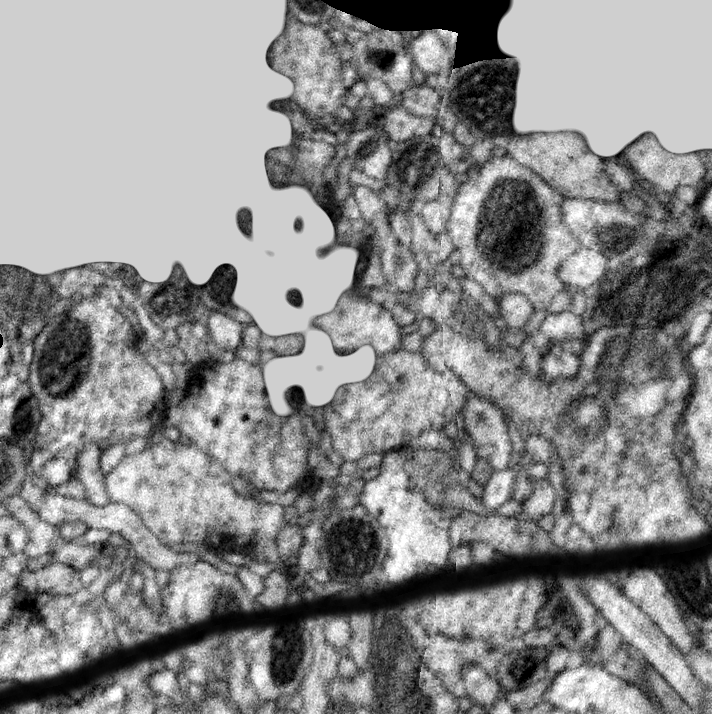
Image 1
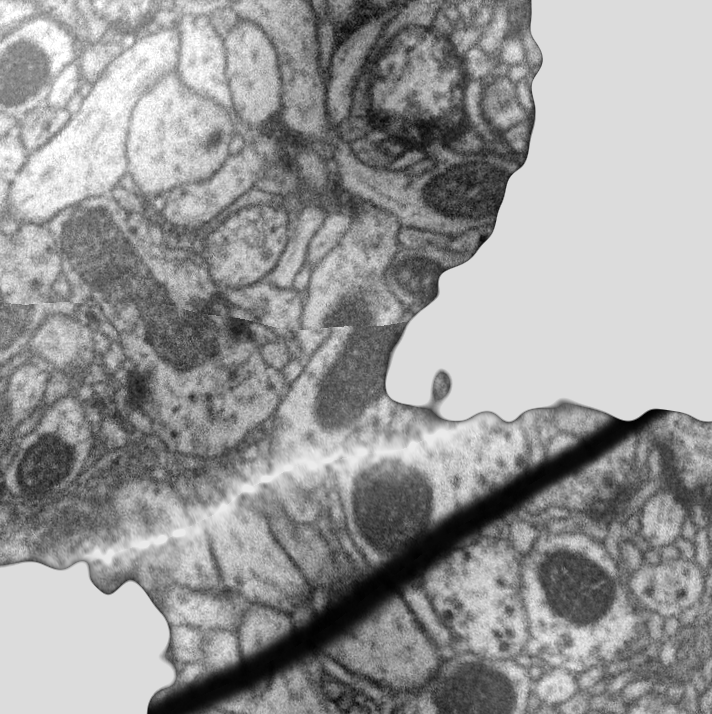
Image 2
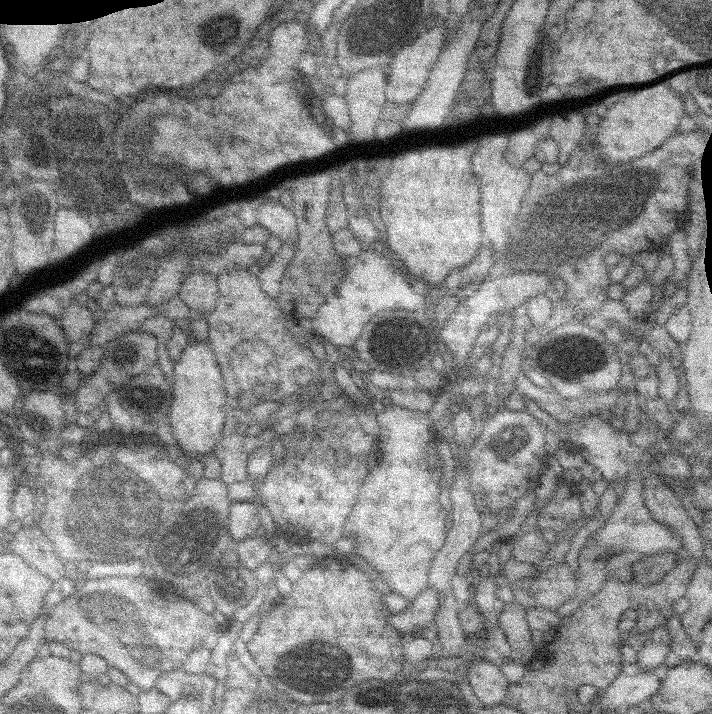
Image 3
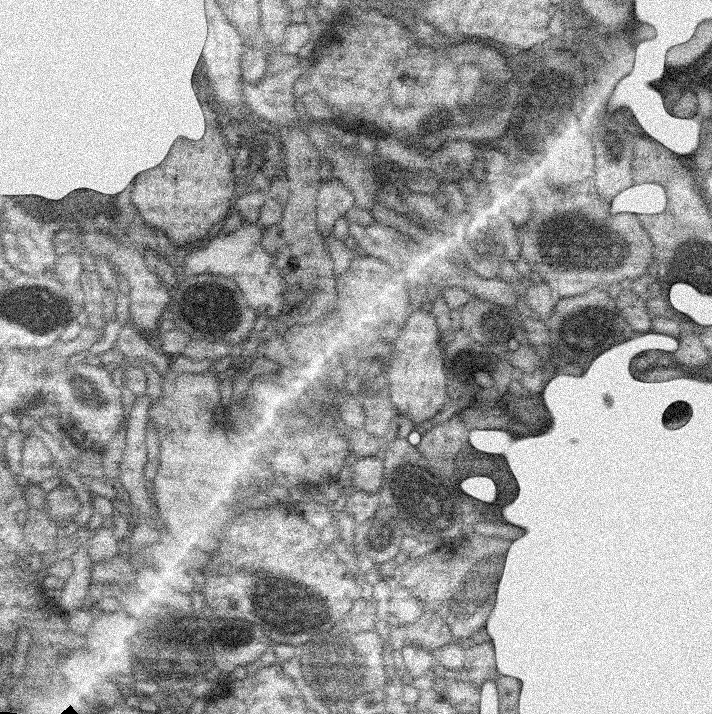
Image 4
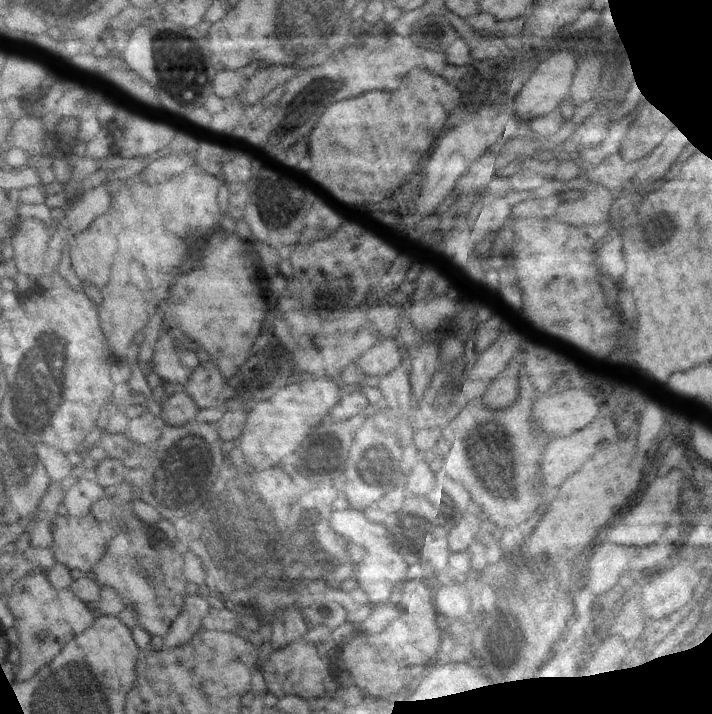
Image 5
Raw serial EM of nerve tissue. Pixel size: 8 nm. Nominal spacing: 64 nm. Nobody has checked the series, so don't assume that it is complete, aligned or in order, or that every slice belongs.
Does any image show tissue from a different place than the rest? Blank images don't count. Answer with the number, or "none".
2

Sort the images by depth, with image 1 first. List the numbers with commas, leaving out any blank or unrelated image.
1, 3, 4, 5

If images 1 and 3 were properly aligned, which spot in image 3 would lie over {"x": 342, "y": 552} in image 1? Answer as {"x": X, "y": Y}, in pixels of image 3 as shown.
{"x": 407, "y": 350}

